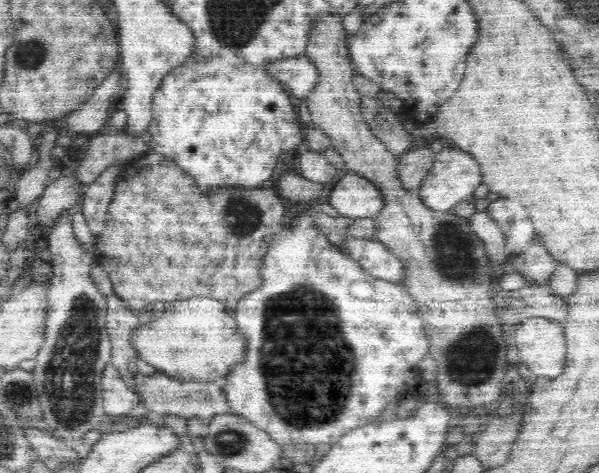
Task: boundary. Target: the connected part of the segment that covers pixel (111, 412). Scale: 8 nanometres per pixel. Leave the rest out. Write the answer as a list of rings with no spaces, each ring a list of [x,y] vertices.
[[[108,364],[102,372],[103,406],[108,416],[124,416],[138,405],[140,398],[126,386],[119,371]]]

